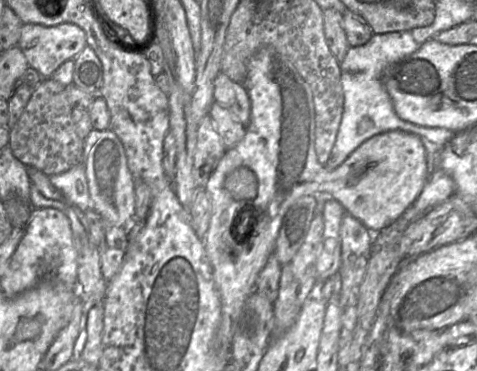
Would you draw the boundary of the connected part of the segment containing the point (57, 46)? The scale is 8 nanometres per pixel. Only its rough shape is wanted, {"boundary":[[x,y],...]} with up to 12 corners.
{"boundary":[[23,24],[18,46],[49,78],[87,46],[83,29]]}

